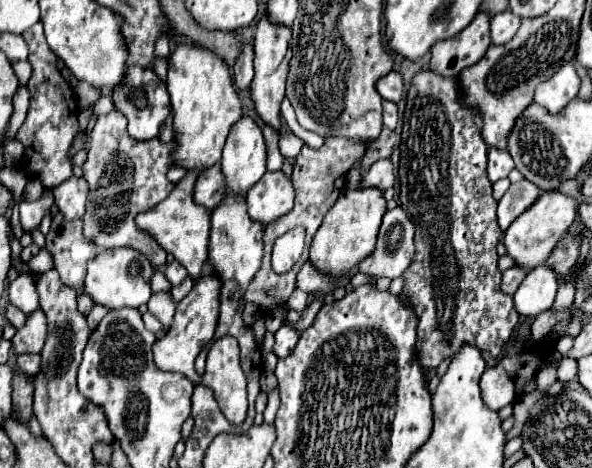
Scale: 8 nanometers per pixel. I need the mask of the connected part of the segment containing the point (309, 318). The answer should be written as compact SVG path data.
M321 299L314 300L311 304L307 306L305 311L301 314L300 319L295 324L290 324L287 321L287 318L284 320L284 324L290 325L292 328L296 329L297 331L304 331L310 325L312 325L316 314L321 309L324 302Z

